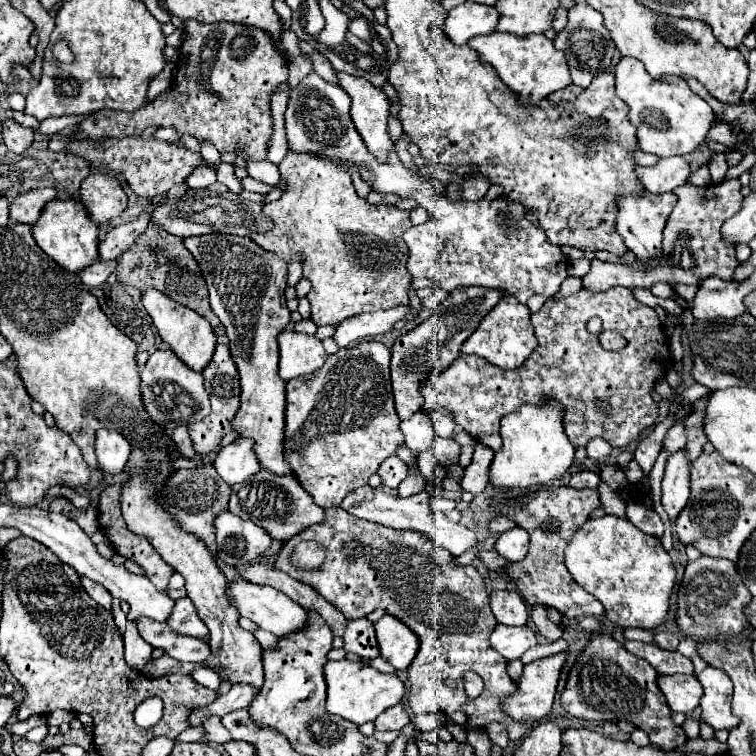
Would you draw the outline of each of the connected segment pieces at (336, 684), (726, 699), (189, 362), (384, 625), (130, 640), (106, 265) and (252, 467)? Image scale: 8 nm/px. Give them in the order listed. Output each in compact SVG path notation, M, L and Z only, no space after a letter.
M349 659L329 661L325 665L325 681L327 681L327 711L333 715L341 715L343 719L355 725L375 721L379 713L397 705L405 693L405 687L397 675L379 673L369 665Z
M707 667L697 679L705 687L705 695L699 703L701 721L705 721L711 729L731 731L739 725L739 717L731 713L731 679L727 679L725 671Z
M153 287L143 293L141 301L143 301L143 307L147 309L147 313L151 315L161 339L169 345L169 349L175 355L179 355L179 359L183 359L183 363L187 367L191 367L195 371L203 371L207 367L207 363L211 361L213 351L215 351L215 335L213 335L211 325L193 309L175 303L173 299L169 299L161 291L155 291Z
M383 615L375 623L375 635L381 657L389 661L397 671L403 671L411 665L419 649L419 639L407 625L403 625L393 615Z
M135 621L127 623L127 631L125 631L125 661L127 661L127 665L131 669L143 671L147 661L151 661L151 653L153 653L153 647L149 643L143 643L143 637L139 635Z
M95 261L93 265L81 269L79 277L81 277L81 281L83 281L89 289L95 289L95 287L99 287L101 283L107 281L107 277L115 271L115 267L117 267L117 261Z
M235 439L227 447L223 447L213 461L219 477L227 481L227 485L243 483L251 475L255 475L261 467L253 453L253 443L249 439Z

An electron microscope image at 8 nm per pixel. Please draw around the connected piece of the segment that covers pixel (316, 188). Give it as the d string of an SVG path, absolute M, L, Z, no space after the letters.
M289 151L279 163L279 173L281 179L285 179L283 195L281 199L263 205L263 213L271 217L275 225L269 233L251 235L251 241L283 261L291 261L295 255L303 257L303 275L313 285L309 291L313 323L331 325L359 313L409 305L411 275L407 271L407 245L403 243L403 231L411 227L409 211L395 205L371 205L355 193L351 177L343 167L309 153Z

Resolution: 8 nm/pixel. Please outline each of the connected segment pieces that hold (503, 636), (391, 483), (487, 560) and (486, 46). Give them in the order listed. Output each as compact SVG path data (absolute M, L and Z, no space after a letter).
M497 625L489 641L491 641L491 649L495 649L507 661L519 659L527 649L537 645L537 637L527 625L521 625L521 627Z
M391 455L389 459L385 459L381 463L377 473L381 477L382 483L389 488L397 488L401 483L401 475L407 473L407 465L397 457L397 455Z
M483 551L483 553L481 553L481 561L483 561L491 571L497 571L497 569L509 565L509 561L505 561L503 557L499 557L497 551Z
M489 33L479 35L469 41L469 47L477 51L481 63L489 63L499 79L517 95L521 105L537 105L541 99L547 99L553 91L565 89L571 85L569 67L563 51L555 49L553 41L545 35L517 37L511 33Z

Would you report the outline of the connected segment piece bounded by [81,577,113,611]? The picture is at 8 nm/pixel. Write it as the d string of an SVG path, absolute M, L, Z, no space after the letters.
M81 577L81 583L83 583L83 587L85 587L85 591L89 593L89 597L93 599L93 601L97 601L103 609L107 609L107 611L113 611L113 605L111 605L111 593L103 587L103 585L97 585L95 581L91 581L91 579L87 579L87 577Z

